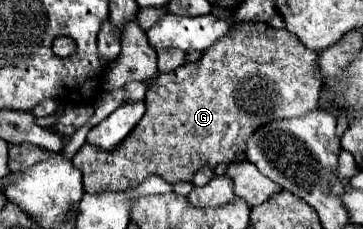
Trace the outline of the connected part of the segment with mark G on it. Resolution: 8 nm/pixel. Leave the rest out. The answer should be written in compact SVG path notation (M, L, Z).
M256 22L234 26L234 30L210 46L200 60L184 64L168 74L158 74L156 84L152 84L146 92L144 118L114 150L84 144L76 152L72 164L84 174L84 190L90 194L106 190L124 192L142 184L150 174L164 178L168 184L192 182L200 168L216 168L222 162L232 162L246 150L246 140L260 126L274 120L306 116L308 112L320 108L320 76L316 56L316 52L308 50L288 30L276 30L268 24L258 26Z

